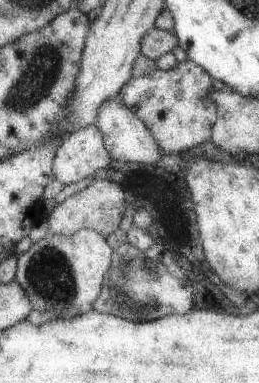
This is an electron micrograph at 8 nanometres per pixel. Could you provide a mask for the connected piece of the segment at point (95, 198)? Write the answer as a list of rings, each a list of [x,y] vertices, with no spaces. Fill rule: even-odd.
[[[93,179],[87,187],[72,194],[63,202],[58,203],[46,216],[48,233],[63,234],[68,236],[78,229],[89,228],[101,234],[104,238],[117,229],[123,211],[123,189],[107,179]]]

